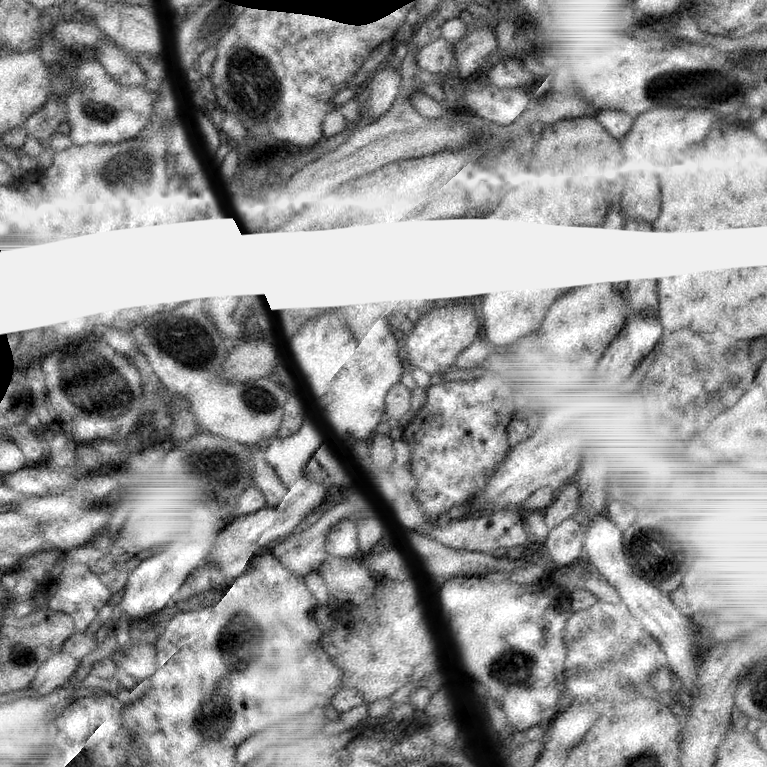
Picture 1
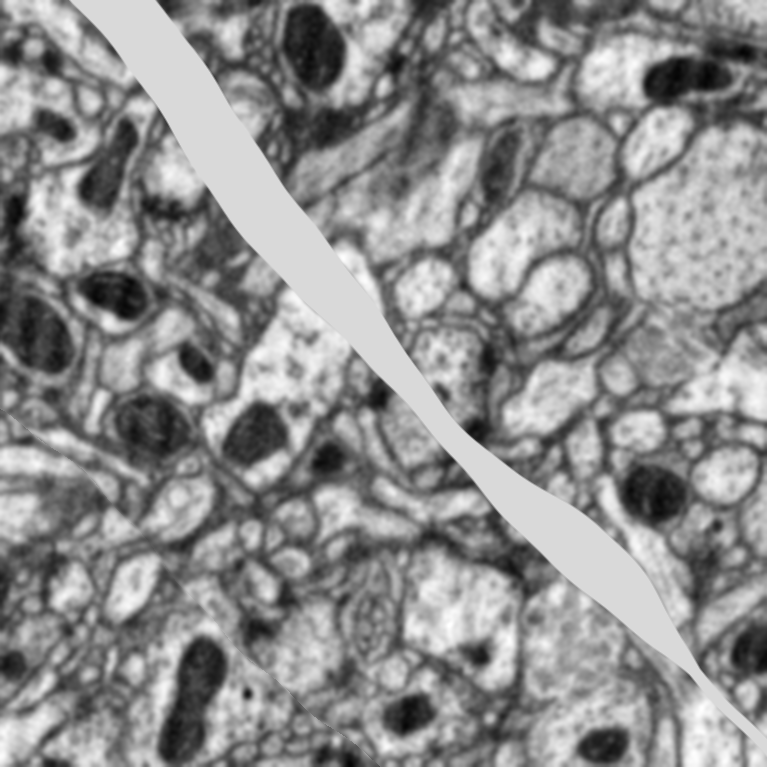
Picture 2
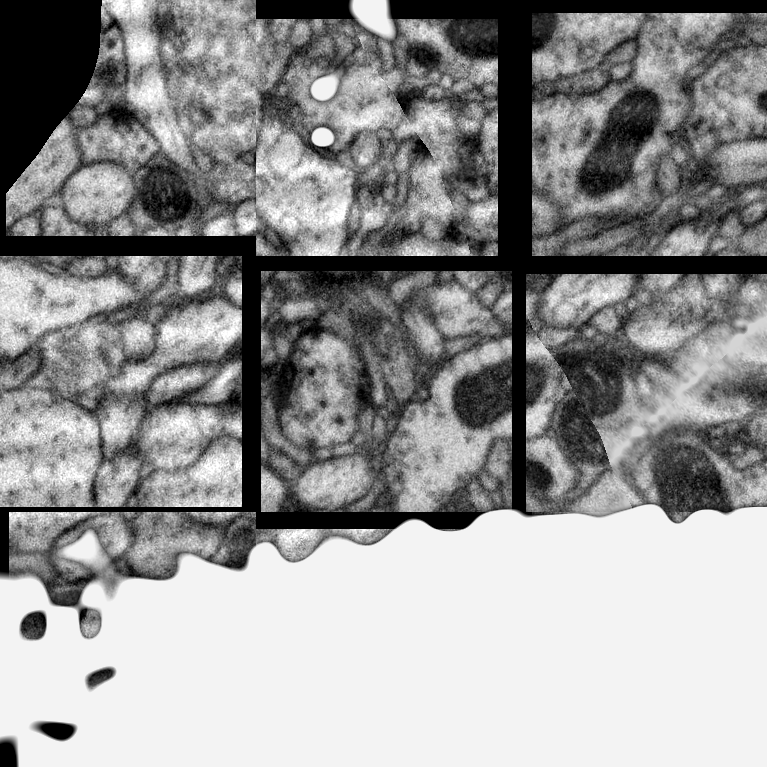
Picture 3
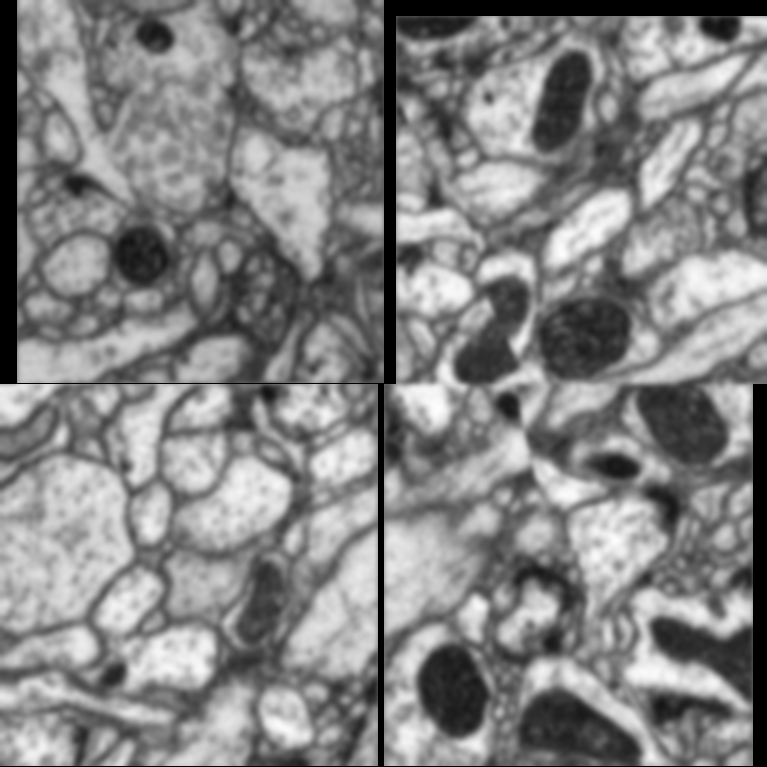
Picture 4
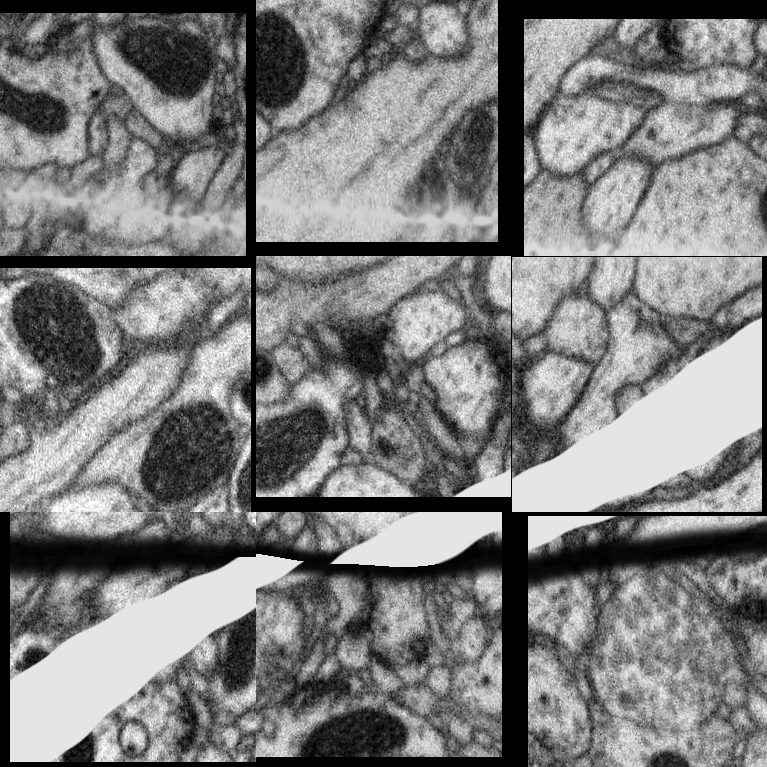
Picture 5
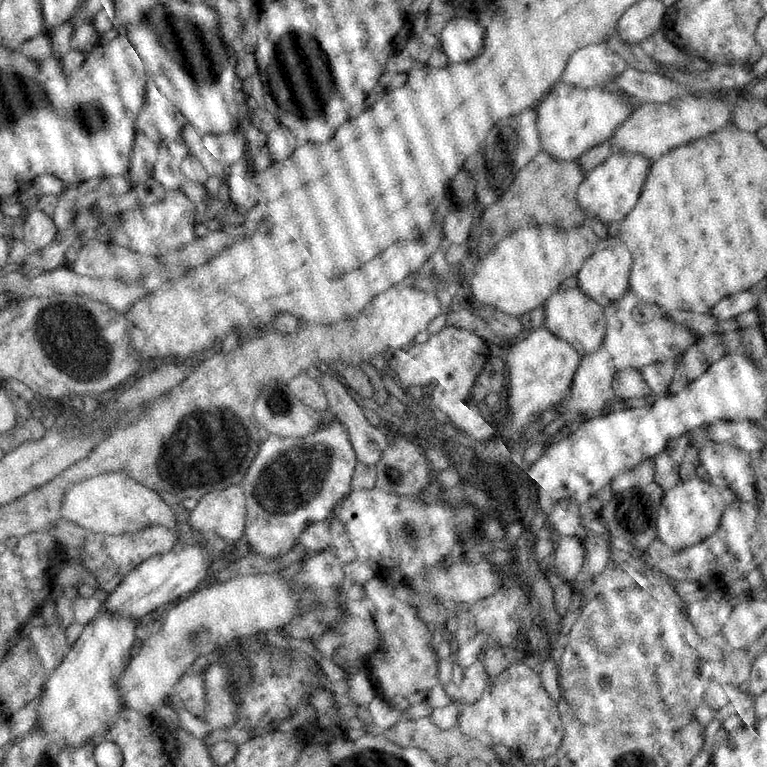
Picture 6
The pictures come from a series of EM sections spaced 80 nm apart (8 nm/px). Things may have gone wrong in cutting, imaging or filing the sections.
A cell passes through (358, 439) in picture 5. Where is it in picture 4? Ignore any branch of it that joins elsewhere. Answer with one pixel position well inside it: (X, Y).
(426, 343)

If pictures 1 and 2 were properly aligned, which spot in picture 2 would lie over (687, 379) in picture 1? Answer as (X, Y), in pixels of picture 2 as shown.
(664, 342)

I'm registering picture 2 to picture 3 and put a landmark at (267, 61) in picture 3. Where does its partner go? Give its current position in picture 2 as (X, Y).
(515, 735)

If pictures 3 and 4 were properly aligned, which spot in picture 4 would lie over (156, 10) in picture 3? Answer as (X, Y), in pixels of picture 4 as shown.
(93, 77)

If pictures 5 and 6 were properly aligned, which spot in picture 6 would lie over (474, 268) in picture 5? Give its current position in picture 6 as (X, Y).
(454, 261)

